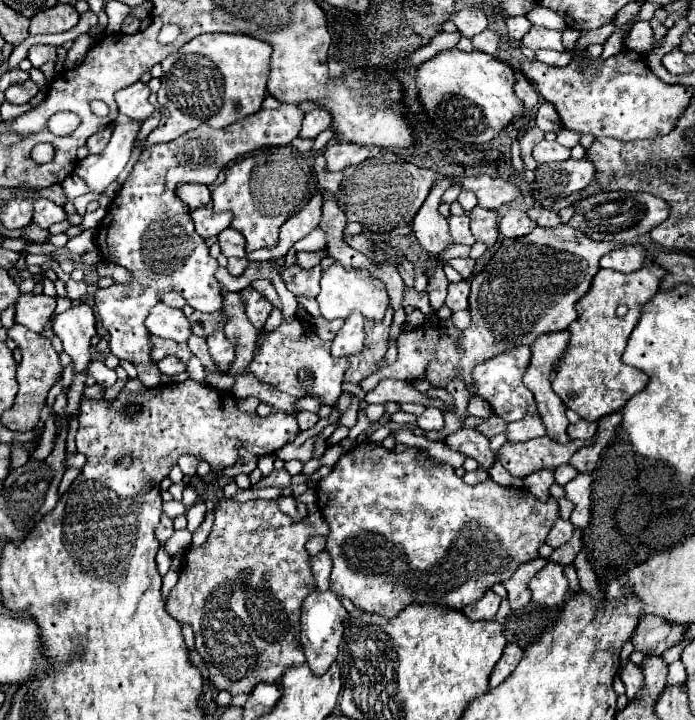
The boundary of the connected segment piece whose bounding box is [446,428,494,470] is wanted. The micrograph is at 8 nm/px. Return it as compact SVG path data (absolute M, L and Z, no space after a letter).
M460 428L458 432L454 432L446 438L446 444L452 450L458 450L458 452L478 460L478 466L484 470L494 462L494 454L490 450L488 438L476 428Z

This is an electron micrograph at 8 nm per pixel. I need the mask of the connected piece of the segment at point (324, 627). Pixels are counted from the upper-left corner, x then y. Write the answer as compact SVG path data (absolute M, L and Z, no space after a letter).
M314 590L302 602L300 640L302 640L302 646L304 646L306 662L308 662L308 666L312 668L314 674L324 674L330 668L330 664L336 660L338 648L340 648L340 642L342 642L342 634L344 634L346 616L348 616L346 608L342 606L340 598L332 590L326 590L326 592Z

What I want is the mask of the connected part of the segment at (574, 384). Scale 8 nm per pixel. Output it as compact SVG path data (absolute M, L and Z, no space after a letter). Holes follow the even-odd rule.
M646 264L630 274L600 268L592 280L588 294L576 304L580 316L568 328L568 348L560 364L556 364L550 380L554 392L562 398L562 402L584 420L592 422L600 416L622 410L636 392L646 388L648 376L638 368L626 366L622 362L622 354L630 332L642 316L642 306L654 298L654 294L658 292L658 284L664 276L666 268L656 264ZM618 306L628 306L628 312L624 316L618 316Z

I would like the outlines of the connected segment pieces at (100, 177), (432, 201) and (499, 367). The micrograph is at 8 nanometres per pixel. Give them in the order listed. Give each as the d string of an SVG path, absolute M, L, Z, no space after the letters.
M140 124L116 126L112 140L104 148L104 152L88 156L78 162L76 174L86 182L88 194L100 196L118 178L118 174L124 170L126 162L130 160L138 130Z
M440 178L434 182L430 188L428 198L424 200L422 208L416 212L412 226L414 226L414 236L418 242L430 252L430 256L438 256L448 244L452 244L450 234L448 234L448 222L446 218L438 212L440 198L442 194L452 186L450 178Z
M516 346L516 350L498 354L490 362L482 362L474 368L478 394L492 406L494 414L506 422L522 420L526 414L536 414L534 394L522 384L522 376L526 372L528 364L530 364L530 346Z

